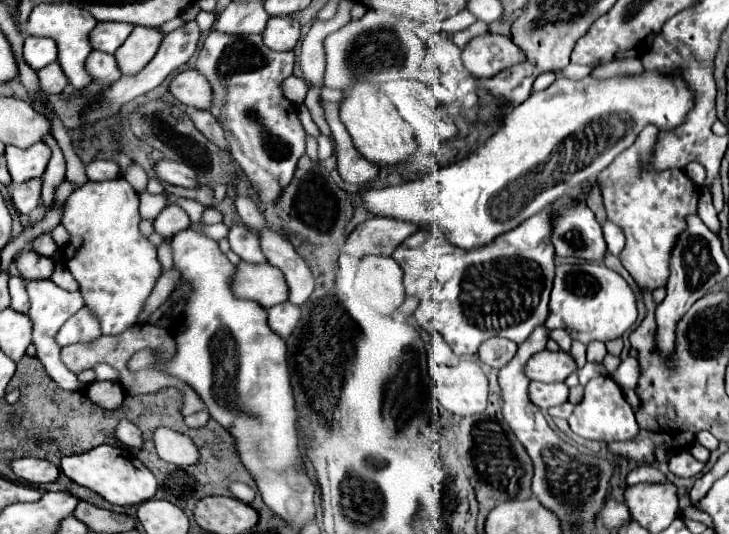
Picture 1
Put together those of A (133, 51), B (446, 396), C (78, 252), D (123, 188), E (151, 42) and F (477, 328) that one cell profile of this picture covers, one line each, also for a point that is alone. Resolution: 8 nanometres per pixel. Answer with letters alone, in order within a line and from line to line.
A E
B
C D
F

